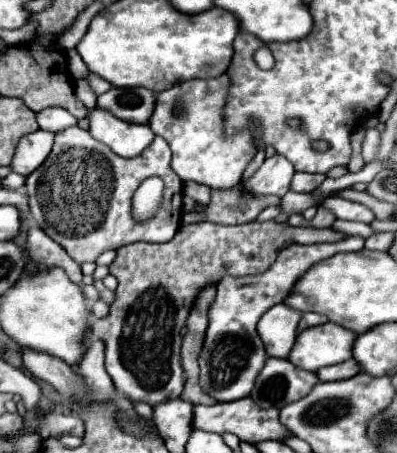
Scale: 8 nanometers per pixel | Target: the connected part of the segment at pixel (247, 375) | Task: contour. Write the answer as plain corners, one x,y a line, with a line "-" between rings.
350,235
336,243
316,243
316,245
290,245
278,253
276,263
260,273
248,277
224,277
218,283
216,301
210,307
210,325
206,331
204,349
200,353
200,387
218,401
236,401
248,397
252,383
264,359
268,359
262,339
258,337
256,325
260,317
274,305
282,303
290,293
292,285
318,261
328,259
340,252
355,252
363,249
365,239
360,235

